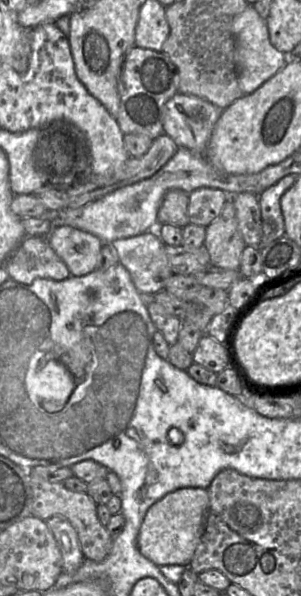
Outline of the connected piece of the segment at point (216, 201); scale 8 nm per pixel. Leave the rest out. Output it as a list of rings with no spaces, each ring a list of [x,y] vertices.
[[[202,187],[188,194],[189,223],[207,227],[220,214],[228,195],[214,188]]]

